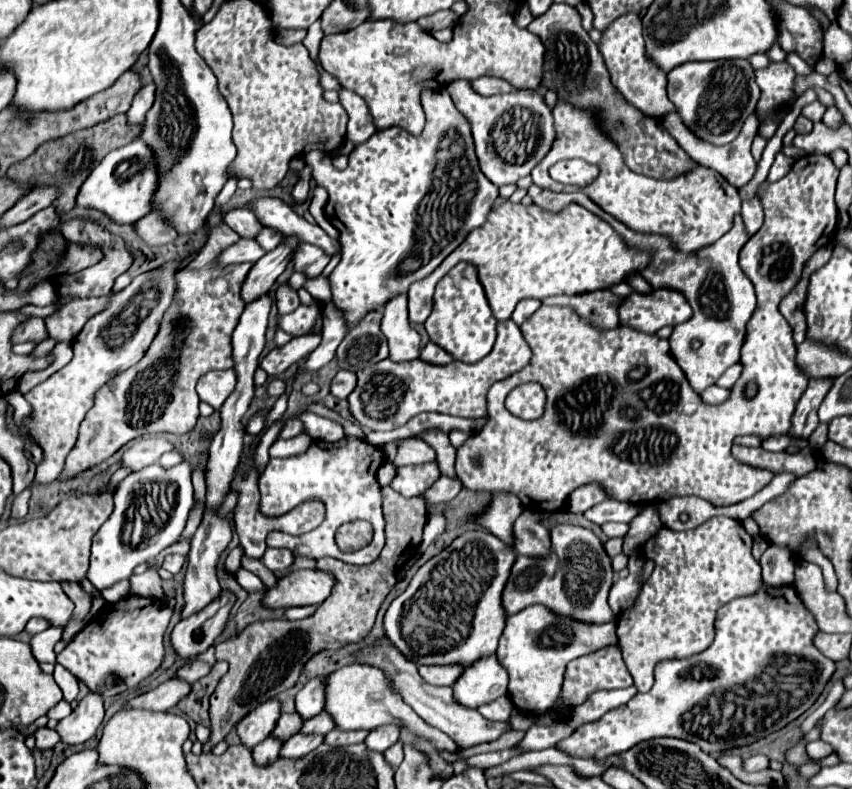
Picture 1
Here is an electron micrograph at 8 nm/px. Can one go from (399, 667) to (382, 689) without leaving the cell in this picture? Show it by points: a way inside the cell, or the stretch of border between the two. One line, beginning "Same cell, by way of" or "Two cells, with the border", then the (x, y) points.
Two cells, with the border (358, 662), (377, 666), (385, 671), (391, 678), (394, 690), (402, 695), (404, 702), (411, 706), (412, 710), (422, 720), (448, 735)

